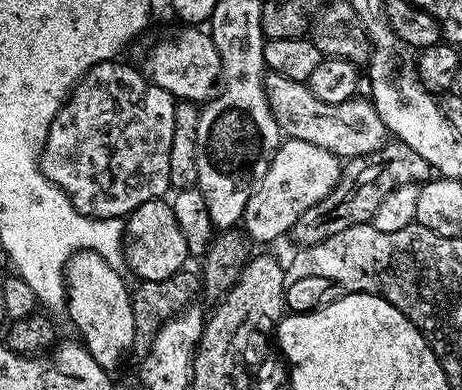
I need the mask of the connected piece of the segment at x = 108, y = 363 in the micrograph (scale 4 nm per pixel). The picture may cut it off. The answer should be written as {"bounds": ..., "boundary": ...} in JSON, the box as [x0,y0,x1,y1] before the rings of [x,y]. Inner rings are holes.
{"bounds":[66,251,135,372],"boundary":[[[94,251],[77,252],[66,265],[66,314],[80,332],[79,337],[92,358],[96,359],[102,369],[109,372],[115,371],[114,368],[118,367],[126,356],[131,355],[135,342],[135,318],[132,316],[131,306],[133,297],[129,286],[127,288],[117,272],[113,265]]]}

